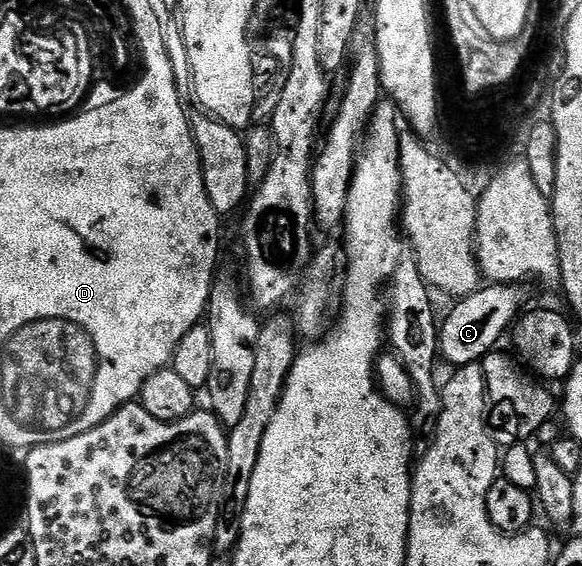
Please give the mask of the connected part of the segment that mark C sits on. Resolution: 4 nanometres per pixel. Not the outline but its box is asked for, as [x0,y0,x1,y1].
[438,284,524,368]

